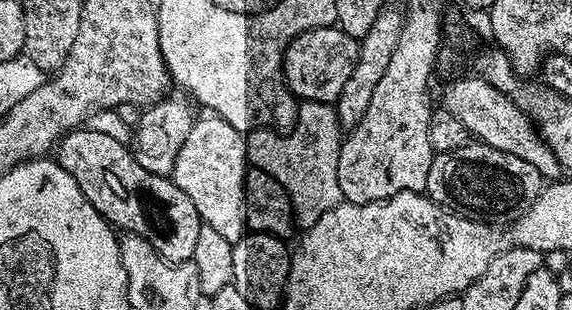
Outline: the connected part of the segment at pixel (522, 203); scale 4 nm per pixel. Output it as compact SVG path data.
M469 141L458 149L433 154L426 194L457 215L467 215L500 225L526 214L545 186L544 176L538 173L538 169L534 169L534 165L530 165L530 161L522 161L522 157L514 157L514 153L499 151L479 141Z

